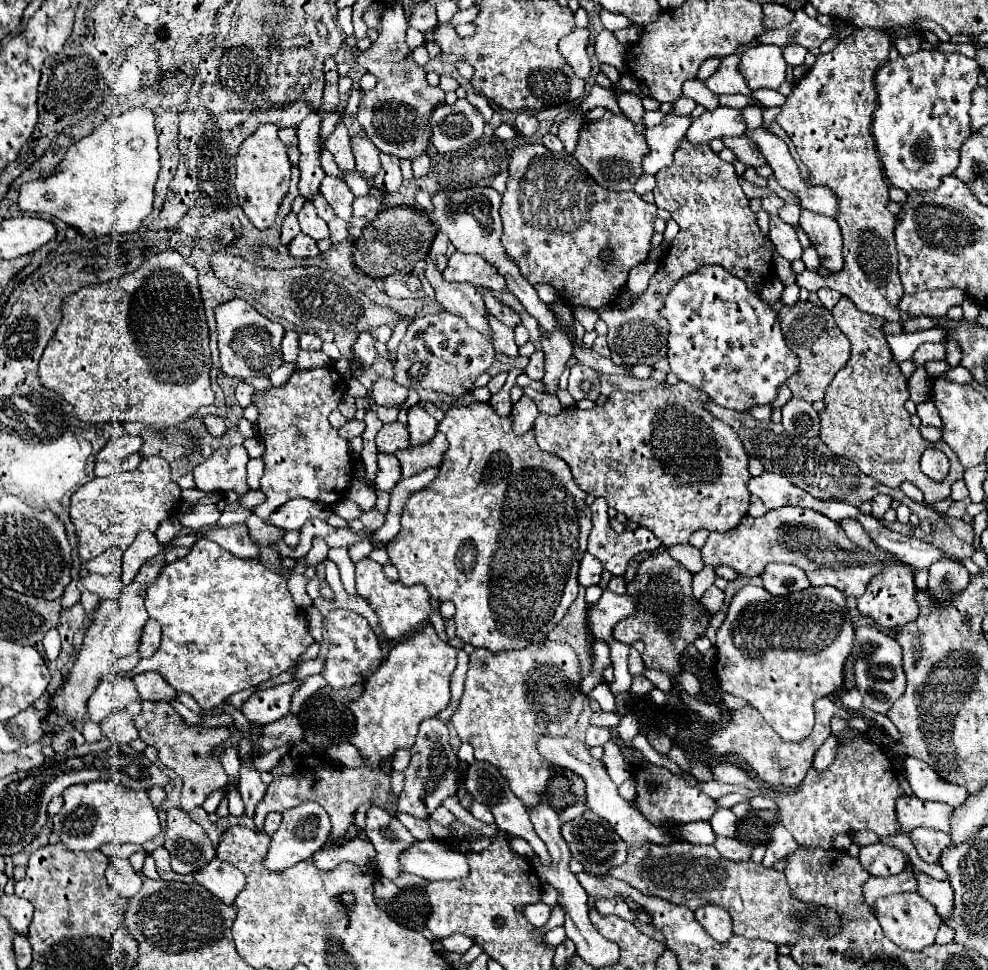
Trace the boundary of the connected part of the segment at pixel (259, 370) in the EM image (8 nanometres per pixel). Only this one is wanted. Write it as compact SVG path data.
M230 299L218 305L214 309L214 319L216 319L216 331L218 331L220 363L222 363L222 371L228 377L248 379L256 375L270 375L274 369L278 369L284 363L282 347L280 347L284 337L282 325L260 315L244 299Z

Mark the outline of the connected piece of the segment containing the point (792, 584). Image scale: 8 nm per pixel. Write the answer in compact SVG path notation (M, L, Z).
M770 563L762 573L762 581L764 581L766 591L770 591L772 595L788 595L788 593L804 591L810 587L804 571L800 571L794 565Z

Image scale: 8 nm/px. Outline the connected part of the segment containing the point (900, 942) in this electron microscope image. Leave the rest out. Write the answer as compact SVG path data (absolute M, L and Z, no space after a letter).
M916 893L880 897L876 901L874 917L878 919L880 927L884 929L884 935L890 941L894 941L898 947L908 949L908 951L922 951L924 947L930 947L936 939L938 927L942 925L940 915L936 915L936 907L932 907L932 903L928 903L922 895L916 895Z

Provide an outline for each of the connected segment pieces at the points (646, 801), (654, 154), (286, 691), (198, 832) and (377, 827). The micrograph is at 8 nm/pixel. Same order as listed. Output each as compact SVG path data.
M644 761L636 771L636 807L654 823L660 825L668 819L676 821L676 823L692 823L692 821L708 821L714 811L714 799L710 799L708 795L704 795L696 785L690 785L686 779L672 775L668 769L664 767L656 767L648 761Z
M666 115L664 121L646 131L650 155L644 159L644 173L656 175L660 169L672 165L676 147L684 139L692 119L690 115Z
M290 681L290 683L270 687L266 691L256 691L240 707L240 711L252 725L260 725L260 727L268 725L276 719L282 719L288 715L290 699L300 685L302 683L298 683L298 681Z
M178 807L168 809L166 821L164 847L172 855L172 869L176 873L196 873L216 857L212 841L204 829L186 815L186 811Z
M370 807L366 811L366 835L376 849L376 857L372 861L376 871L386 879L396 879L402 873L398 855L416 839L398 819L390 817L382 807Z

